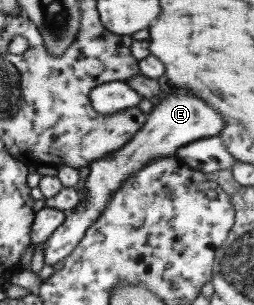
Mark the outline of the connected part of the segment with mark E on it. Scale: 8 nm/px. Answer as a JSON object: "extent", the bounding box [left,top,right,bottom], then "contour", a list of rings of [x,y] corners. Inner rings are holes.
{"extent":[41,87,226,267],"contour":[[[167,87],[163,99],[156,106],[152,106],[151,111],[145,115],[144,123],[134,136],[130,137],[118,150],[110,151],[101,159],[89,162],[88,175],[84,178],[83,187],[86,188],[86,195],[78,201],[78,205],[66,213],[62,225],[41,243],[44,265],[52,267],[72,253],[78,242],[81,242],[87,228],[102,214],[112,192],[118,190],[130,174],[141,170],[154,158],[175,156],[176,150],[187,147],[194,140],[220,134],[226,123],[220,118],[220,114],[214,112],[210,106],[206,106],[202,100],[198,100],[194,94],[186,94],[186,92],[182,94],[180,90]]]}

